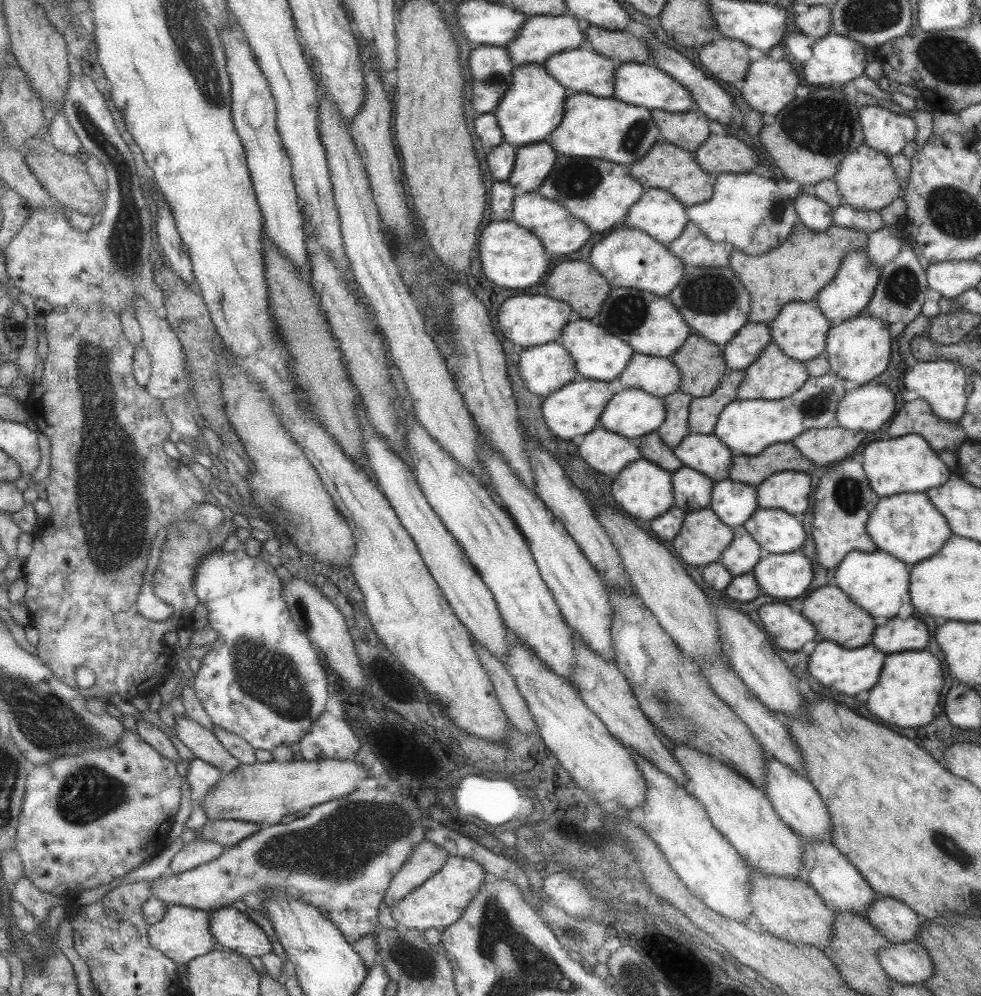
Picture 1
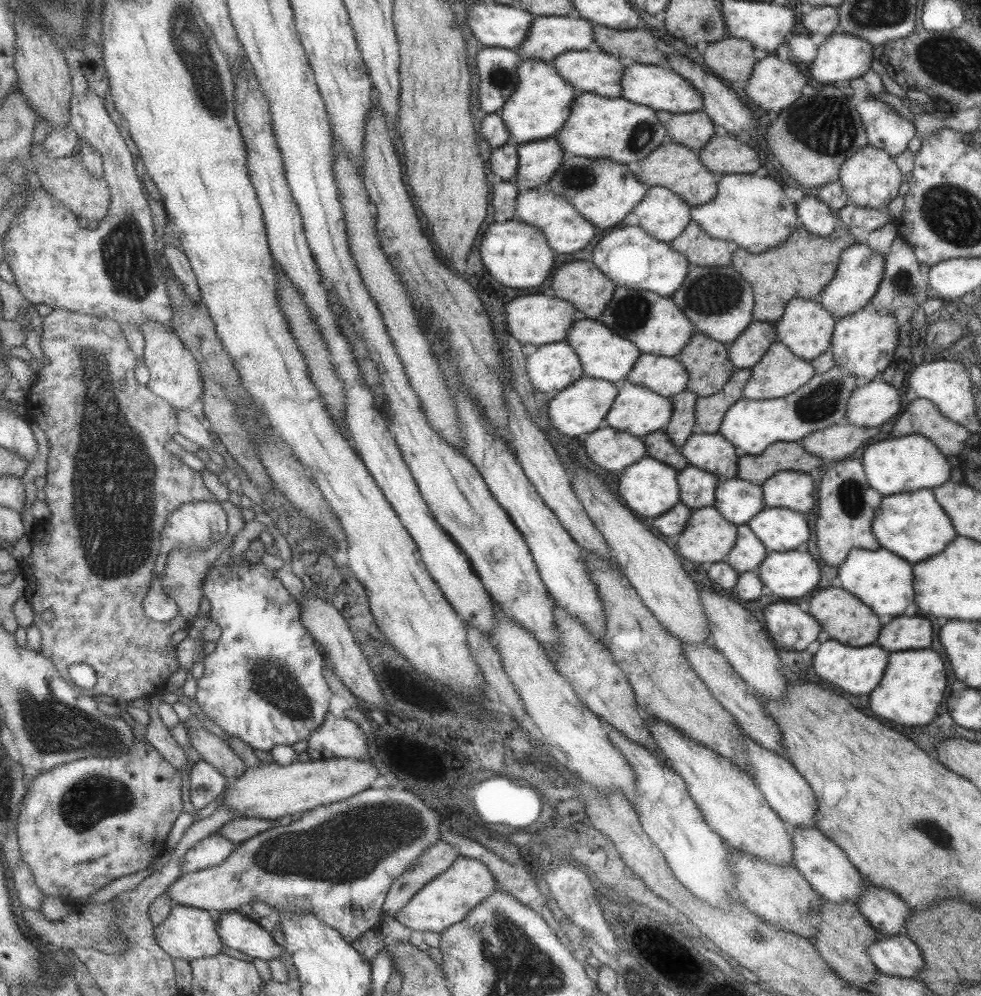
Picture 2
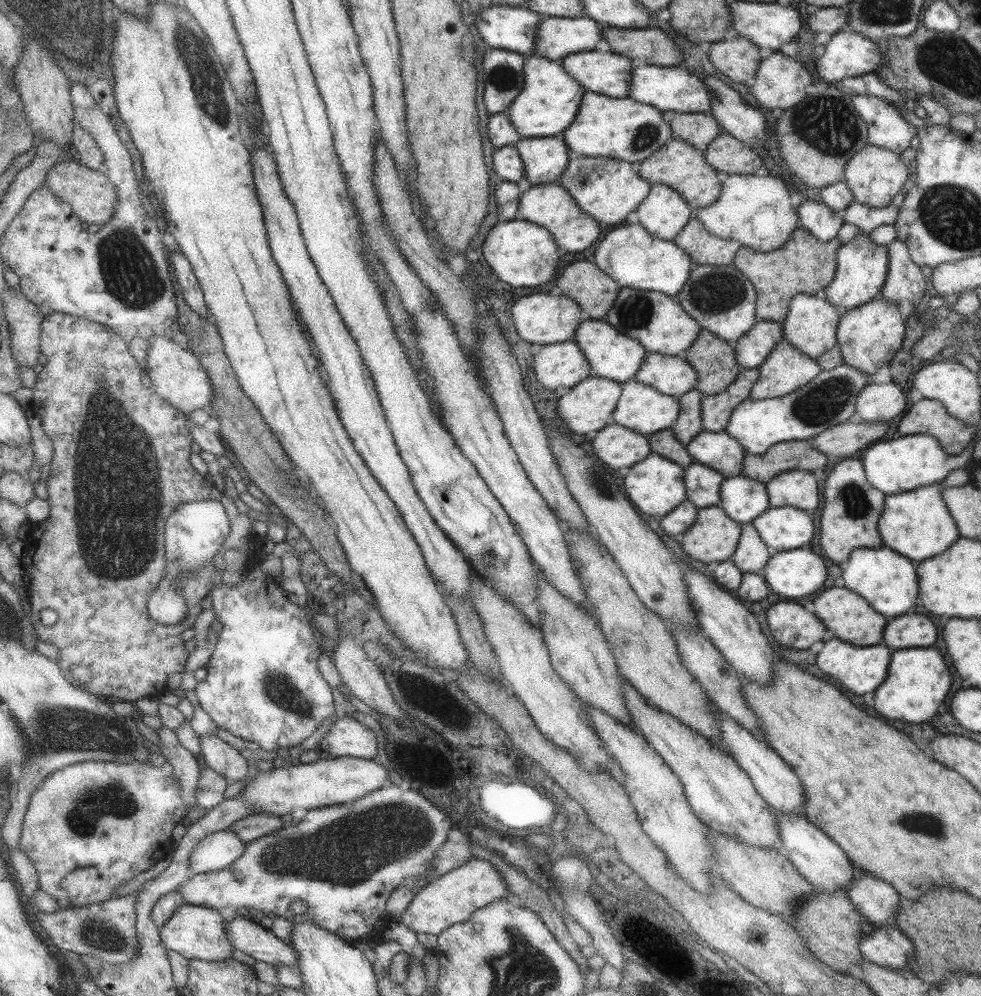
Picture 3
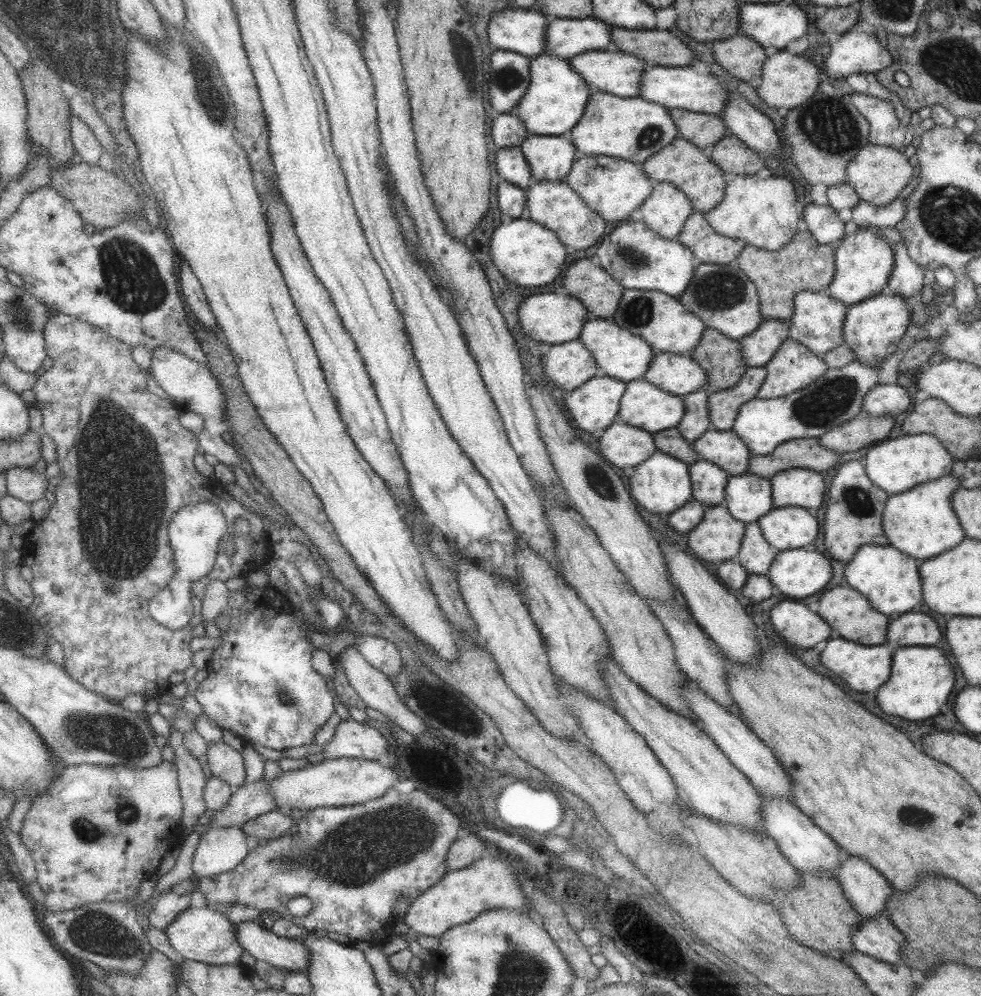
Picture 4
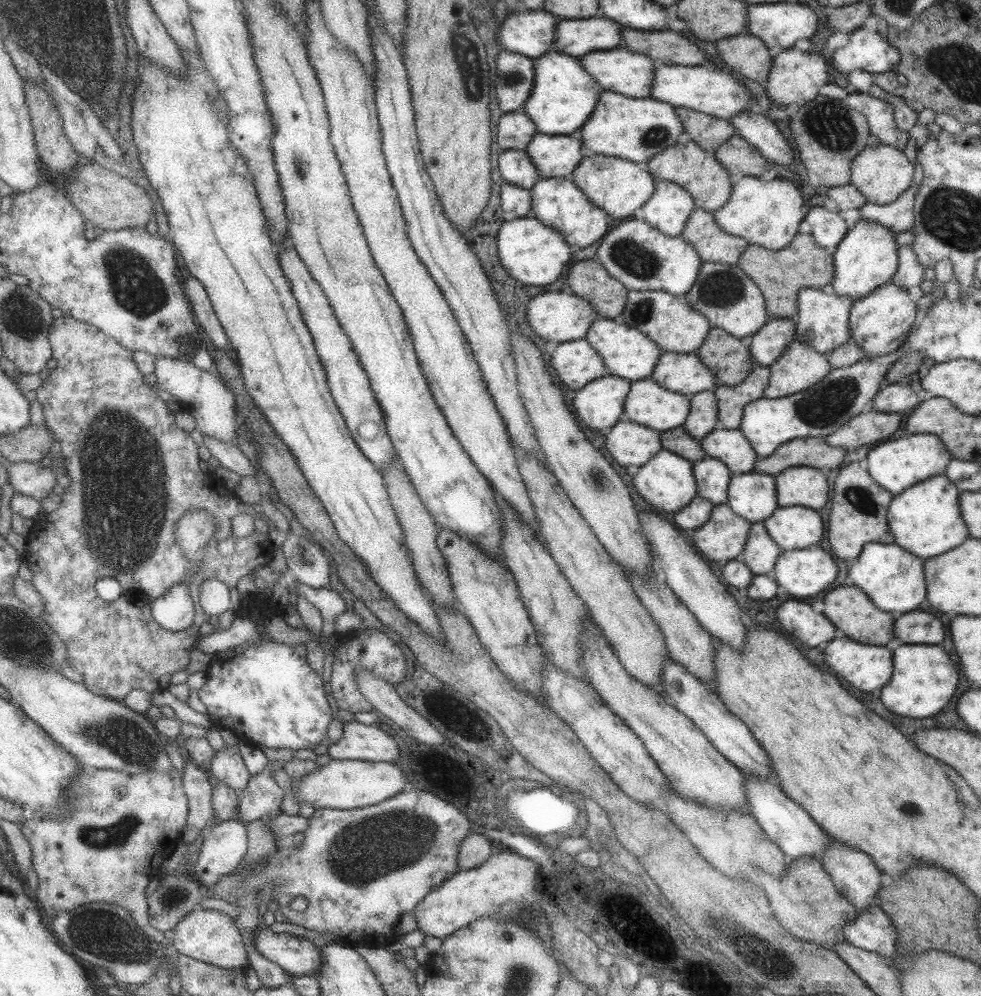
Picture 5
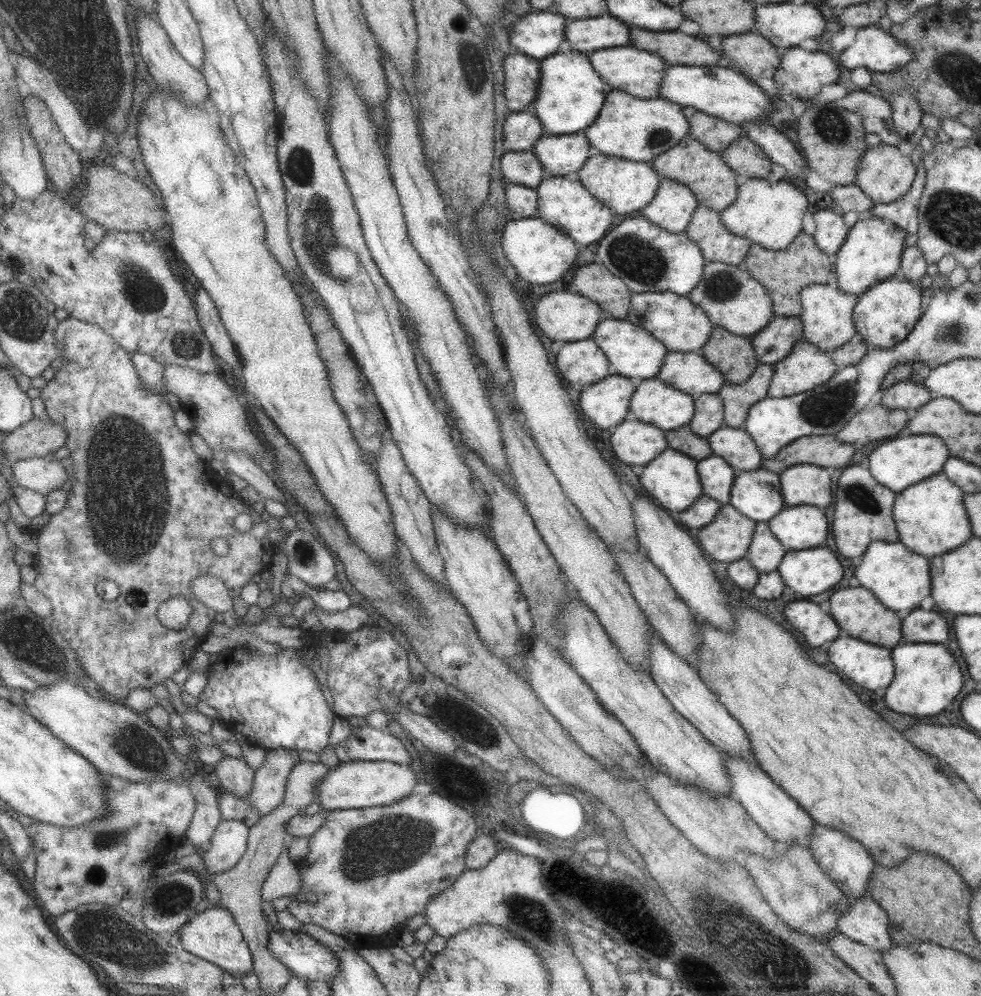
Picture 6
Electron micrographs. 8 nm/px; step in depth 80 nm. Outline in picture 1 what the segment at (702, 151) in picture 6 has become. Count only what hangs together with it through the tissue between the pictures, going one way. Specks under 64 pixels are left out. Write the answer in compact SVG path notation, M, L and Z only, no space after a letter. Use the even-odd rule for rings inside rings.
M663 140L656 142L646 156L636 161L628 170L630 176L643 188L662 188L684 206L707 202L711 198L716 180L716 174L705 173L699 169L699 165L695 163L694 154Z

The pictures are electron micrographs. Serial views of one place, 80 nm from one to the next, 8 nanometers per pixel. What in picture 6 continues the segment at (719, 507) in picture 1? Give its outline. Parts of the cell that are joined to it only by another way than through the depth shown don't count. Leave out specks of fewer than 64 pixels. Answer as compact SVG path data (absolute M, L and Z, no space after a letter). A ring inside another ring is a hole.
M764 468L736 472L729 502L749 520L767 522L785 506L780 493L779 473Z

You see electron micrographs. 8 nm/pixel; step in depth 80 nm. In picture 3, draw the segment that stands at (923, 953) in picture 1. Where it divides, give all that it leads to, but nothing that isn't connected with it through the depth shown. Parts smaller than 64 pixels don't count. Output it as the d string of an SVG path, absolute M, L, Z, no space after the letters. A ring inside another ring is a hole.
M895 925L875 926L859 941L859 950L869 962L888 968L907 968L907 960L914 954L914 943Z

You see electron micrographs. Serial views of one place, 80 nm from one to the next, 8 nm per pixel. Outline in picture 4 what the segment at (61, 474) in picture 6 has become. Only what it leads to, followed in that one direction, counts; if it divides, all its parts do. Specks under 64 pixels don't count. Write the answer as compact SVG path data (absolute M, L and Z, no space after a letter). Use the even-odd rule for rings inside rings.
M13 468L5 471L7 494L34 503L42 499L47 490L47 480L36 468Z

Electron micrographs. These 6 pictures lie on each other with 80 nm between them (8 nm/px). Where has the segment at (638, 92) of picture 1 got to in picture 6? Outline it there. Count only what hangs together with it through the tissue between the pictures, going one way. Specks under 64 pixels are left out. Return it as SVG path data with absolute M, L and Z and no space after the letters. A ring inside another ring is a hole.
M667 65L662 74L662 81L659 83L659 97L669 102L678 104L681 107L695 107L695 110L709 116L740 125L743 122L767 120L767 113L772 110L768 98L763 91L745 75L733 69L715 65Z

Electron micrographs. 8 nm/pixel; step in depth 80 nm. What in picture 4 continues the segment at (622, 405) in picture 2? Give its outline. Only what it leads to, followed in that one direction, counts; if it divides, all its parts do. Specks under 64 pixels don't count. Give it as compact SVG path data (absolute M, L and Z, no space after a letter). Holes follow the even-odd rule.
M639 379L626 382L618 402L616 419L617 422L655 433L676 427L683 413L681 397L663 392Z

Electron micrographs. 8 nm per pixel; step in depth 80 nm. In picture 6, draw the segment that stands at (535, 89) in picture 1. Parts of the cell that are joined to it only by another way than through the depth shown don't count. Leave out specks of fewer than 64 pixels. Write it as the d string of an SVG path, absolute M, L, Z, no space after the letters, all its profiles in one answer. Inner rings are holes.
M580 52L553 53L539 61L539 82L530 112L538 118L543 133L565 135L583 131L595 120L603 99L610 87L595 74L588 61L588 55Z

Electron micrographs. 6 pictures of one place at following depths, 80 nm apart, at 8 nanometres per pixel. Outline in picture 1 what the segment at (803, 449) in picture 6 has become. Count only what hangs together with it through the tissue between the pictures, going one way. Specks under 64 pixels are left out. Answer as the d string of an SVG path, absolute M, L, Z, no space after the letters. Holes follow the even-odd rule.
M790 442L773 443L755 456L733 456L728 478L756 487L770 474L779 471L803 471L805 473L811 464L813 462L804 458Z

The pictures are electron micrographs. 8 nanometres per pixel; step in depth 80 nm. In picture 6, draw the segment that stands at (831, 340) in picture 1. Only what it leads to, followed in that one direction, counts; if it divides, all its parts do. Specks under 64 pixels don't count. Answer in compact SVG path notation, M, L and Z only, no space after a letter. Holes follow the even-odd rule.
M898 275L871 286L858 296L852 308L853 326L865 344L873 348L891 348L901 342L914 327L921 314L921 295L907 281L899 281Z

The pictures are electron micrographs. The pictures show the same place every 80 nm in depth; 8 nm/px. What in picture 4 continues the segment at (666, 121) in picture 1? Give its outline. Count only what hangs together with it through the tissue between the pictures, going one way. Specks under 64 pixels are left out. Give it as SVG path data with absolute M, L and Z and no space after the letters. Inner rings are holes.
M680 108L668 109L681 139L691 142L696 148L704 149L713 146L727 136L728 130L723 121L714 114L691 112Z

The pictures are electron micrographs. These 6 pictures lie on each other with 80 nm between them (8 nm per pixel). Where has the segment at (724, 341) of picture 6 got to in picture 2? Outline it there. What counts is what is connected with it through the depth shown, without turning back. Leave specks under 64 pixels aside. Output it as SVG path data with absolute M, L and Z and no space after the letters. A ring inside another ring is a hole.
M694 333L674 356L687 372L686 390L698 397L715 394L736 370L729 362L728 344Z

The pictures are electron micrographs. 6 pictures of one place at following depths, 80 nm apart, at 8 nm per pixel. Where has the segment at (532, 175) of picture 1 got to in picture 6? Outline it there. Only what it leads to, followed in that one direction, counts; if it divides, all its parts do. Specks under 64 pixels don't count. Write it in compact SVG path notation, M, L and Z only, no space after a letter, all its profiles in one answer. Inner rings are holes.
M579 131L565 135L543 134L531 152L539 160L545 176L571 177L585 164L588 149L584 131Z

